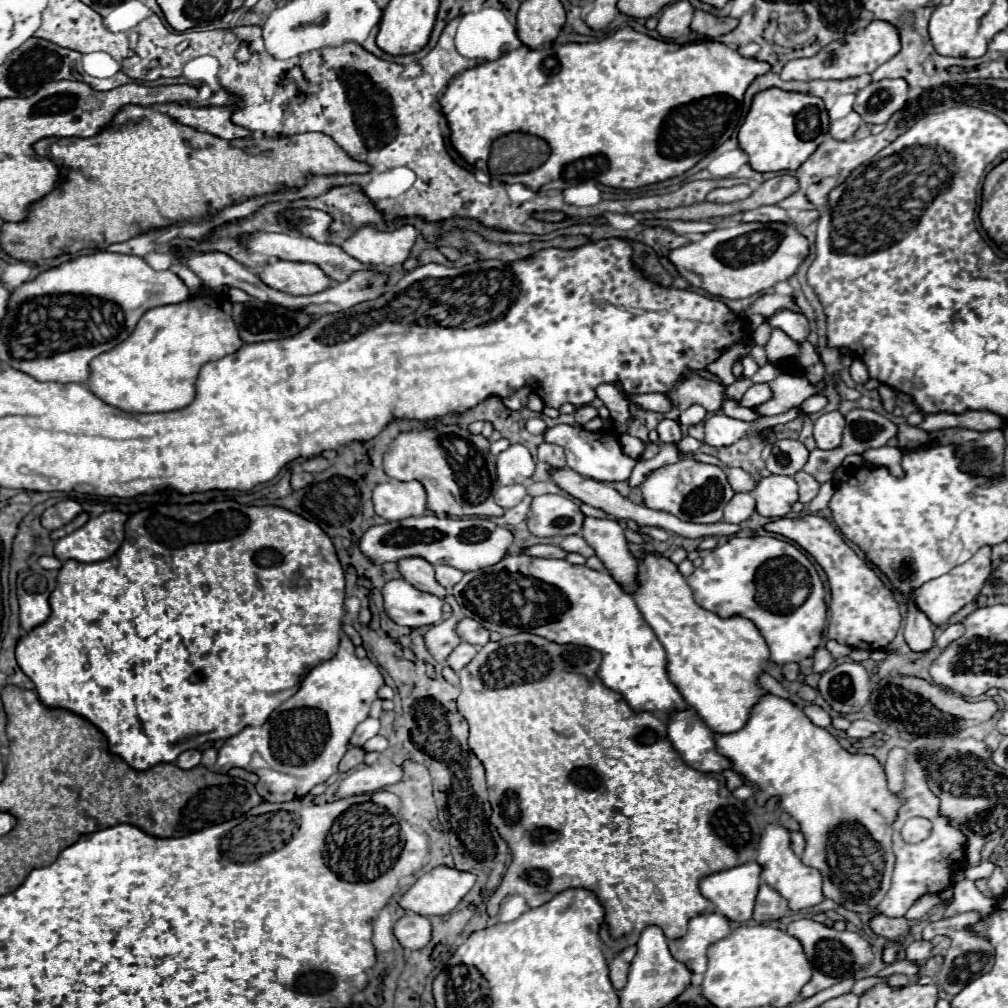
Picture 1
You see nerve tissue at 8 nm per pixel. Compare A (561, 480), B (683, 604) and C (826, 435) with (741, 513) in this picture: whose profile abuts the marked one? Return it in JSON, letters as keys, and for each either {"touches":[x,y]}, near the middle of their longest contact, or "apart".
{"A":{"touches":[731,522]},"B":"apart","C":"apart"}

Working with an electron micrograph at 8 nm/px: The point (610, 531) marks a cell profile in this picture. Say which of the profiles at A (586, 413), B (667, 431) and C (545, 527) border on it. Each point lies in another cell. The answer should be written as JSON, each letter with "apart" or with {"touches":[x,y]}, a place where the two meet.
{"A":"apart","B":"apart","C":{"touches":[582,525]}}

